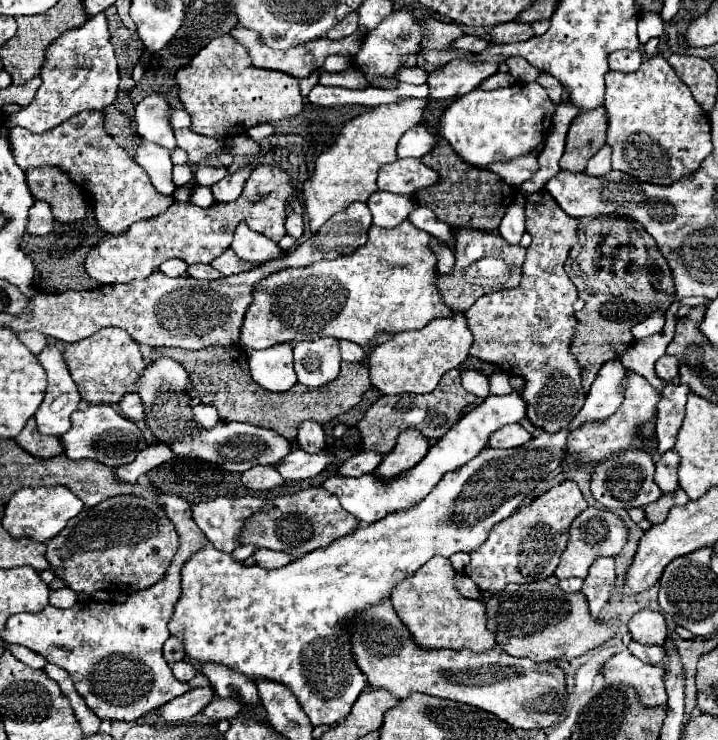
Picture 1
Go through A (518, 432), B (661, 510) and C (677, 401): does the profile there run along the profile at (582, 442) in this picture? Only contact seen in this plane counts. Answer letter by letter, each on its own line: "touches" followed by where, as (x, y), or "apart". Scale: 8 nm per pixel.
A: apart
B: apart
C: touches (657, 403)

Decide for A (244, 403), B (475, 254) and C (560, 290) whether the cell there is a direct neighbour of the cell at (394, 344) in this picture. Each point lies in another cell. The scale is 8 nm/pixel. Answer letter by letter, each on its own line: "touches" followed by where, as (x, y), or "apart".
A: touches (369, 371)
B: touches (458, 309)
C: touches (470, 332)

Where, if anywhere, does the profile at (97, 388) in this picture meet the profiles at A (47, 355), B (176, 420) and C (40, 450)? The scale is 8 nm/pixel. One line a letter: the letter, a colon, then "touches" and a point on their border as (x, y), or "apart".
A: touches (72, 377)
B: touches (138, 379)
C: apart

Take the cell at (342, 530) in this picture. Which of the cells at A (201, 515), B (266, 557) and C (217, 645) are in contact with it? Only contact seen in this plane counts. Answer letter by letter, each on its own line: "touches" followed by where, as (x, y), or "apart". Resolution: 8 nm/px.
A: touches (249, 519)
B: touches (277, 550)
C: touches (327, 545)

